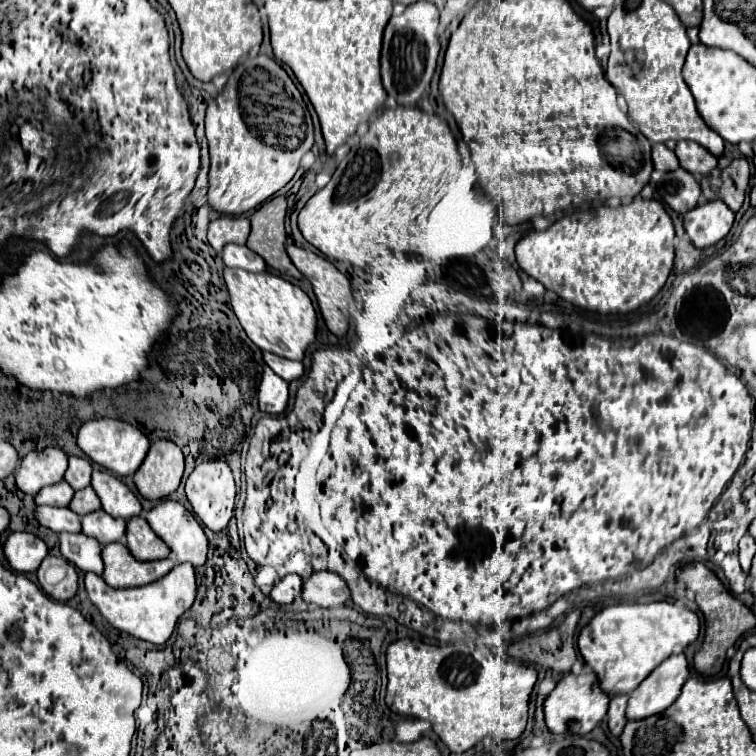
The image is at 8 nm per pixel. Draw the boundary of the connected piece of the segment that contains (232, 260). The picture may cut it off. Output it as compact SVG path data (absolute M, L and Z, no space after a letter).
M232 243L224 245L222 259L226 267L240 267L252 273L262 273L266 269L264 259L258 253L250 251L246 245L232 245Z

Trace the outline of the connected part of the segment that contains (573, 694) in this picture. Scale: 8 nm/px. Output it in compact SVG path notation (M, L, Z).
M568 673L568 675L564 675L544 701L546 725L552 733L586 735L602 721L606 711L608 711L608 695L600 689L598 677L594 673L582 673L582 675Z

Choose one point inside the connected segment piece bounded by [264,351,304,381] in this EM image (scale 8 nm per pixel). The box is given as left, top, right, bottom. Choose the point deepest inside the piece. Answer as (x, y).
(289, 370)

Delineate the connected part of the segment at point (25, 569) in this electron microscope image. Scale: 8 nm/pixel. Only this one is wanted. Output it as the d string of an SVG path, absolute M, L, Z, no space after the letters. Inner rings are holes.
M10 533L4 541L4 557L18 573L32 573L48 555L48 547L32 533Z

